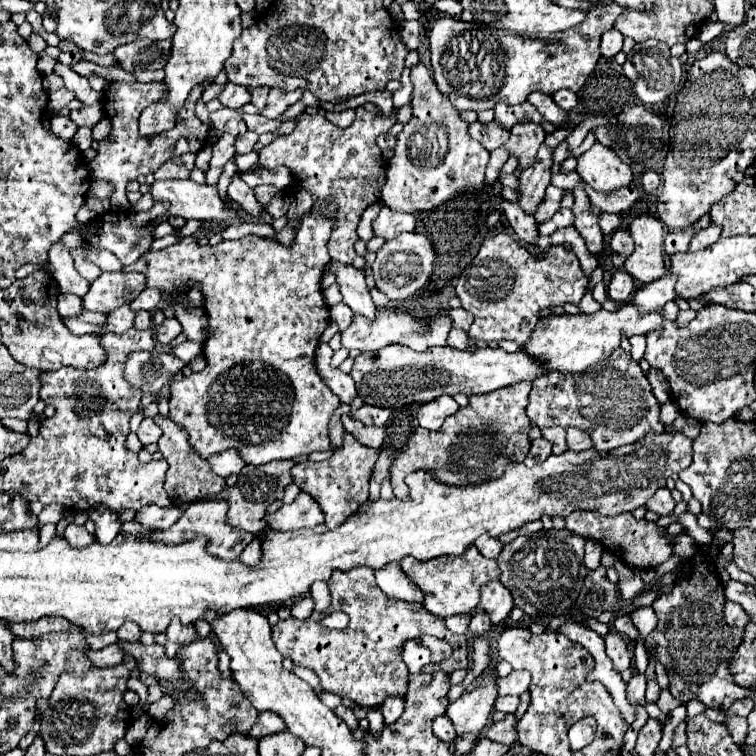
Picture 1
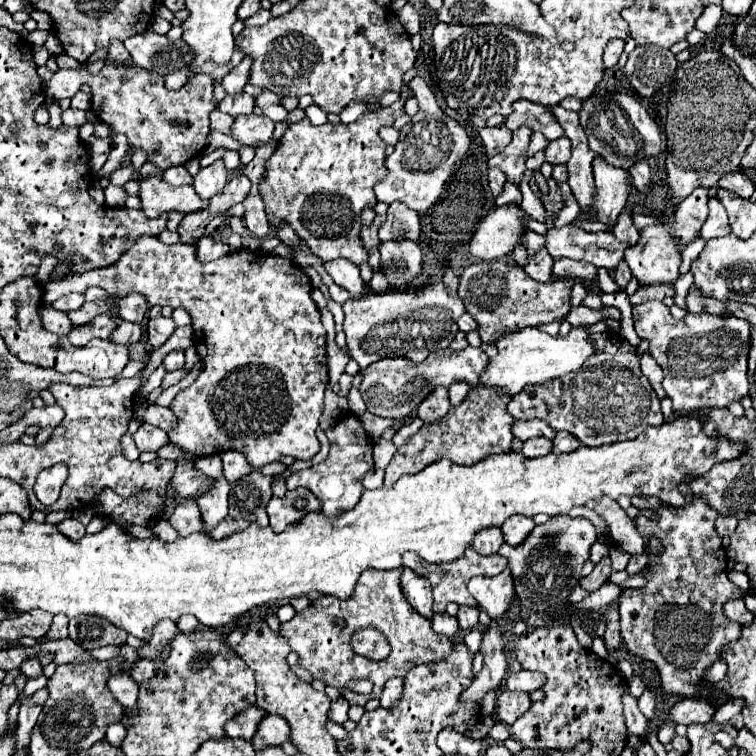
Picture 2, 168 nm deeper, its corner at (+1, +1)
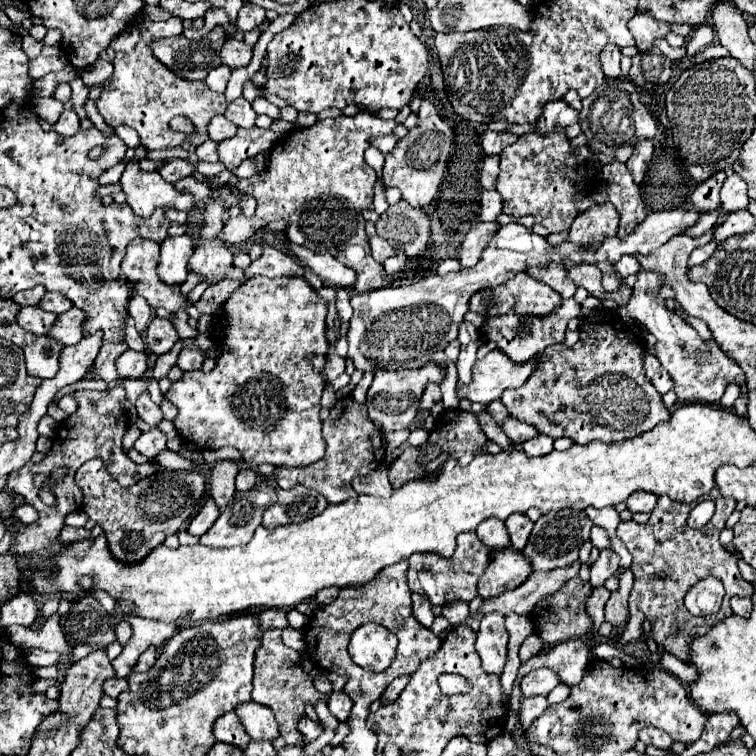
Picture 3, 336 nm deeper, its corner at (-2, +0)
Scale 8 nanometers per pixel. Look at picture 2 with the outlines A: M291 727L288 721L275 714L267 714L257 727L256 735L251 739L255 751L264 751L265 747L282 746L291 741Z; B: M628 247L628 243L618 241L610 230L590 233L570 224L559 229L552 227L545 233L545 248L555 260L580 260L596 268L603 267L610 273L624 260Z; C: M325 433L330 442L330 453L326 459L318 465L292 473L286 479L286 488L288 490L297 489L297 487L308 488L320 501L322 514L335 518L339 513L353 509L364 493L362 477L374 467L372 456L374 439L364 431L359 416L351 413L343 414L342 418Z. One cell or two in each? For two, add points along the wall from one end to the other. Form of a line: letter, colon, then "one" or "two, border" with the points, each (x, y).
A: one
B: one
C: one

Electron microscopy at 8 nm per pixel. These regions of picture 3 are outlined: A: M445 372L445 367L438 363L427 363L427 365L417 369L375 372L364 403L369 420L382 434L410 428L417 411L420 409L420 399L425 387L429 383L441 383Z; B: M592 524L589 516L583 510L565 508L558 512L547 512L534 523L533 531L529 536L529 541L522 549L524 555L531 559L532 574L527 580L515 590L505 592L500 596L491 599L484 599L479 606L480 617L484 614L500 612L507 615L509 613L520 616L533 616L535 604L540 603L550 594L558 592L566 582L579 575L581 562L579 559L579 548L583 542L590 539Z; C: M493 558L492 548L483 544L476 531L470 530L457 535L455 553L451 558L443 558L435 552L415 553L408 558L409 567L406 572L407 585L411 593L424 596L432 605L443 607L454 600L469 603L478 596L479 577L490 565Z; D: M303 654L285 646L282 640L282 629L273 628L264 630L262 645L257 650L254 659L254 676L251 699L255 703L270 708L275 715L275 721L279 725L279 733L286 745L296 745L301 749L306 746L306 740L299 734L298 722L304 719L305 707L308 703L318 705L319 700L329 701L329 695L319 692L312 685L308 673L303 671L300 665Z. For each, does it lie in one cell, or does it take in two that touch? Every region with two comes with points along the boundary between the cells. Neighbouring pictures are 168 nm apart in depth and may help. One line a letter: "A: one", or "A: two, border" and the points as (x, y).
A: one
B: two, border (577, 560), (575, 559), (568, 566), (555, 567), (552, 570), (532, 571)
C: one
D: one

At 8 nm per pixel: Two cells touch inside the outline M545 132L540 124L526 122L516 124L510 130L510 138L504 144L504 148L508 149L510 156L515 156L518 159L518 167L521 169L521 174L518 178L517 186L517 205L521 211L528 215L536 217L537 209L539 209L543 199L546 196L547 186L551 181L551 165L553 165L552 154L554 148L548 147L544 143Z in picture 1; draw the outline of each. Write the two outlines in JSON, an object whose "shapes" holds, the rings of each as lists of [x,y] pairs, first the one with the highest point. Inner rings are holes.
{"shapes":[[[[526,122],[516,124],[510,130],[510,138],[504,144],[510,156],[518,159],[518,167],[526,170],[529,165],[534,164],[537,151],[544,143],[545,132],[540,124]]],[[[542,143],[537,151],[534,164],[529,165],[526,170],[521,170],[518,178],[517,205],[521,208],[521,211],[533,217],[536,217],[537,209],[546,196],[547,186],[550,185],[553,152],[554,148]]]]}

